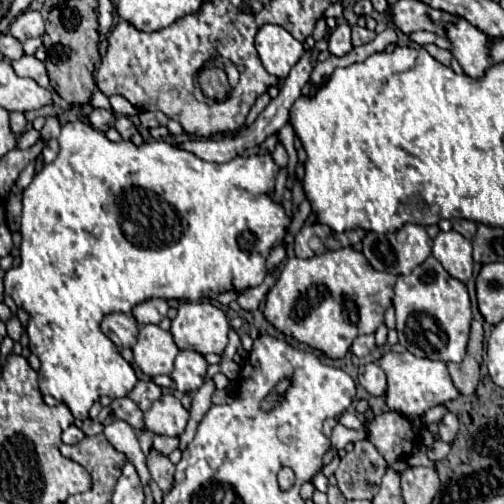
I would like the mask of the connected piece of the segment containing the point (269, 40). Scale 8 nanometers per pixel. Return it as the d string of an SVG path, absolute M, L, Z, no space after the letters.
M264 24L256 34L256 50L264 68L284 80L290 68L300 60L304 46L282 26Z

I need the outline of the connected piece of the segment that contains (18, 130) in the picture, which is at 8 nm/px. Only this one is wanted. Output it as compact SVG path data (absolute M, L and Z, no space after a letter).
M12 112L10 114L10 130L20 136L24 130L26 130L26 118L22 112Z

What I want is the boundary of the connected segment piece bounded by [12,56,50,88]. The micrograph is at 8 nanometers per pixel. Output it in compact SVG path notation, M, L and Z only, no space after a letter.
M22 56L20 60L14 60L14 62L12 62L12 68L14 68L14 72L16 72L18 76L32 78L32 80L38 82L38 86L50 88L46 66L44 66L44 62L40 62L38 58L34 58L34 56Z

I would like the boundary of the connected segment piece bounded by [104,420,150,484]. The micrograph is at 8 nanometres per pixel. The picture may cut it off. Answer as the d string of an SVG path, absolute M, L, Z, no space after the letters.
M116 420L116 422L112 422L104 428L104 436L118 452L126 454L128 462L136 468L140 480L144 484L148 484L150 482L150 472L148 472L148 466L146 466L146 456L140 450L134 428L130 424L124 424L122 420Z

